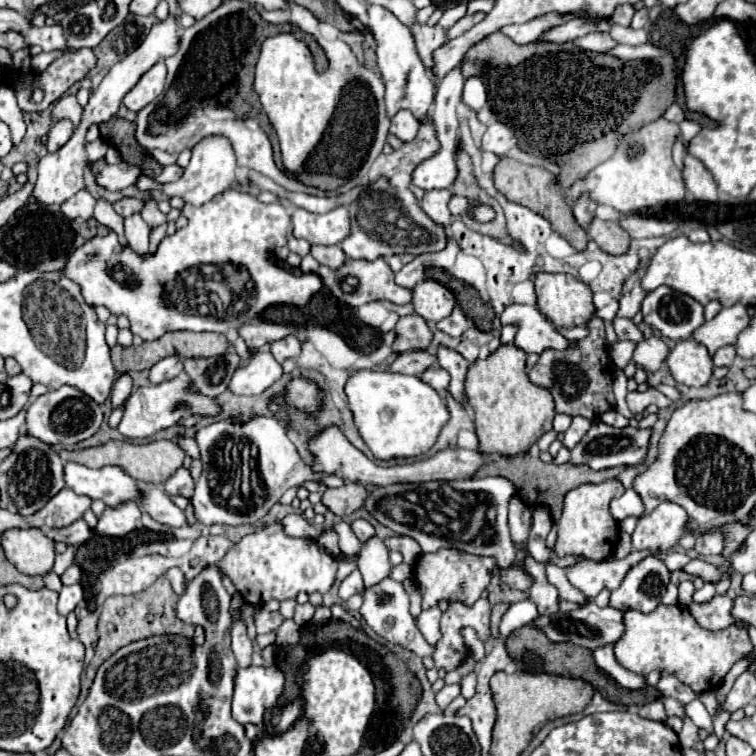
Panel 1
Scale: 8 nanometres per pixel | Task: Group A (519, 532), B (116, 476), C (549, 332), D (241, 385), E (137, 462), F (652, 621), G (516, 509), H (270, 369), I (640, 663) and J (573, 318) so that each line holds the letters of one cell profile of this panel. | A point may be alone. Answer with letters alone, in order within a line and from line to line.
A G
B
C
D H
E
F I
J

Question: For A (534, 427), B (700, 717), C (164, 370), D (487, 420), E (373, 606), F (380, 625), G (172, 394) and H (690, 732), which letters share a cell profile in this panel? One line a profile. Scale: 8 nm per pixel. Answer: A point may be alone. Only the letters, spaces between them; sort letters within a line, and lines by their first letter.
A D
B
C
E F
G
H

